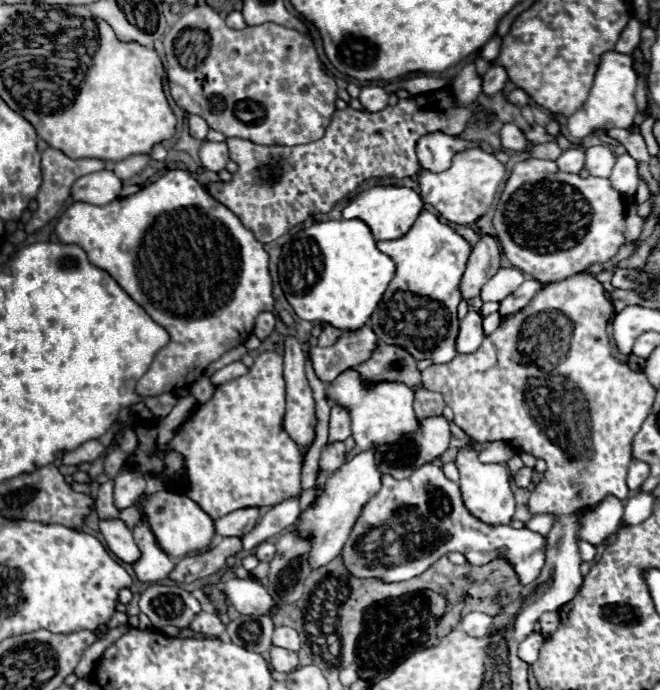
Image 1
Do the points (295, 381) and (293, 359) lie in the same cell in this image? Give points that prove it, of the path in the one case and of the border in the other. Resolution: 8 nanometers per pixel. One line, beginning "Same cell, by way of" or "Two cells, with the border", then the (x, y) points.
Same cell, by way of (298, 369)

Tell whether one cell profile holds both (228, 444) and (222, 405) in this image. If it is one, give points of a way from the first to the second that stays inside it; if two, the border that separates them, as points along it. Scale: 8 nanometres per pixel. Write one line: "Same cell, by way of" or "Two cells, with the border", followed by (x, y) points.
Same cell, by way of (227, 444)

